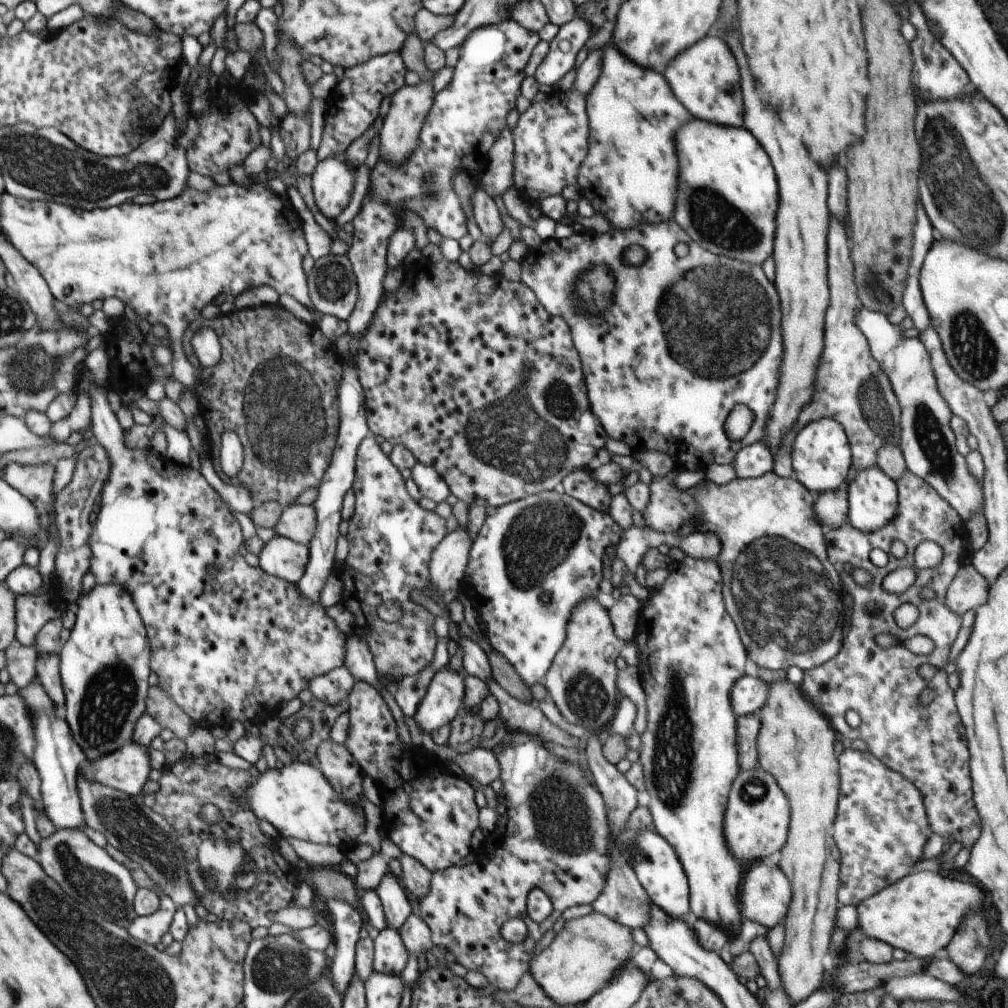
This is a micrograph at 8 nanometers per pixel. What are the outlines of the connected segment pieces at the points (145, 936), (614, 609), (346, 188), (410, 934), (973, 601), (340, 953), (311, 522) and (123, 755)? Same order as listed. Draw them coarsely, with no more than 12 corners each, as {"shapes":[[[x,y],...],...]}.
{"shapes":[[[169,896],[160,908],[125,928],[130,936],[154,945],[170,932],[176,906]],[[632,593],[608,610],[614,634],[634,640],[642,616]],[[345,154],[316,165],[318,211],[334,221],[350,204],[356,171]],[[412,913],[401,926],[407,952],[424,957],[432,950],[432,934]],[[962,564],[946,592],[946,606],[962,618],[986,604],[990,586]],[[326,899],[336,954],[328,974],[343,997],[356,974],[364,922],[348,902]],[[314,505],[285,507],[275,531],[304,546],[315,533]],[[130,743],[80,770],[90,782],[142,793],[150,754]]]}

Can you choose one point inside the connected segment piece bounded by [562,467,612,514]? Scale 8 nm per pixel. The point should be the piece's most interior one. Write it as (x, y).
(578, 484)

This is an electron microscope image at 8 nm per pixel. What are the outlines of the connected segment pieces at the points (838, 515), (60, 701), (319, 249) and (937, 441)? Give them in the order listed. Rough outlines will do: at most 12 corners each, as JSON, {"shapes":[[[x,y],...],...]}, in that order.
{"shapes":[[[845,488],[814,495],[814,514],[824,530],[848,519]],[[60,654],[37,658],[35,670],[46,694],[65,718]],[[298,189],[286,195],[301,220],[310,256],[330,254],[333,239],[318,225]],[[863,306],[854,322],[900,402],[907,468],[966,523],[983,488],[926,346]]]}

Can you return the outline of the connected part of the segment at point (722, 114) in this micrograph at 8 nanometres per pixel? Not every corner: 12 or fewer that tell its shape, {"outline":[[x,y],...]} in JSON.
{"outline":[[706,35],[663,75],[704,122],[744,126],[736,58]]}

